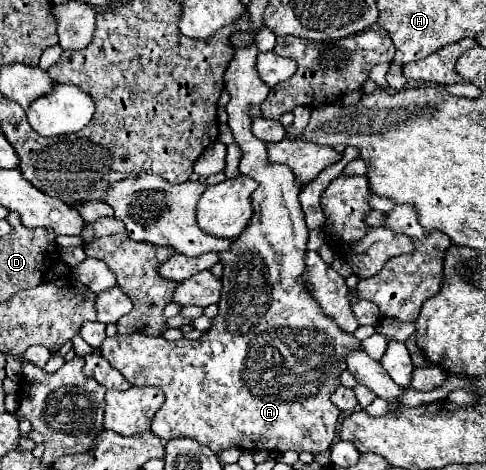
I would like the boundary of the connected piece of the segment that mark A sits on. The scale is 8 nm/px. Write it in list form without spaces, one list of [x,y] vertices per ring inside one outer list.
[[[232,41],[230,47],[234,49],[234,57],[224,73],[226,91],[230,93],[230,103],[226,107],[228,125],[236,143],[242,147],[240,173],[252,177],[258,183],[258,189],[252,193],[254,215],[248,227],[232,241],[232,247],[220,255],[224,265],[222,297],[218,303],[220,317],[212,321],[212,327],[200,341],[166,341],[164,337],[150,337],[144,333],[114,335],[104,339],[100,353],[132,386],[154,385],[164,391],[166,401],[152,419],[152,431],[164,441],[174,437],[190,437],[198,439],[202,445],[208,445],[214,453],[230,447],[246,451],[266,449],[276,453],[286,449],[296,453],[322,453],[330,449],[336,437],[336,423],[340,415],[340,411],[332,405],[330,395],[336,391],[338,377],[346,369],[348,351],[356,351],[362,345],[354,335],[342,331],[332,317],[324,315],[316,299],[310,297],[308,285],[304,283],[308,227],[298,201],[300,187],[296,185],[290,167],[268,163],[266,143],[256,139],[250,131],[250,109],[260,105],[270,91],[264,87],[256,71],[258,49],[254,43],[234,47]]]

